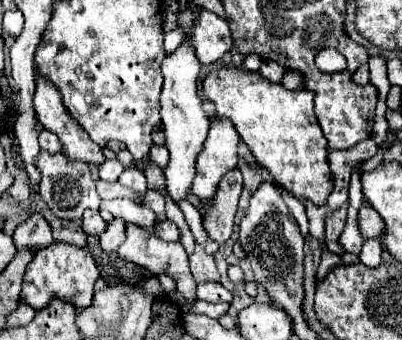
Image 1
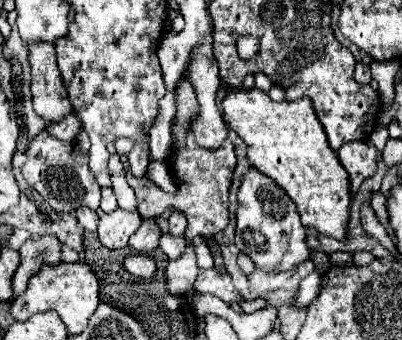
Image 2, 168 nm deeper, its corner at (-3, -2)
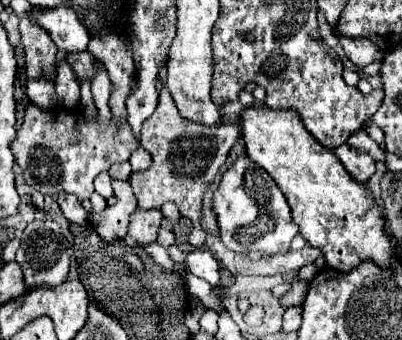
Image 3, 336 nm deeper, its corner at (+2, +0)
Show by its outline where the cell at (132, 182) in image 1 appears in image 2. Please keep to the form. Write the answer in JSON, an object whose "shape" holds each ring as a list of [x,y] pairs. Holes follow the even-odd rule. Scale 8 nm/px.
{"shape":[[[134,144],[132,152],[128,154],[130,160],[130,172],[136,178],[144,178],[146,176],[146,166],[150,162],[150,152],[146,144]]]}

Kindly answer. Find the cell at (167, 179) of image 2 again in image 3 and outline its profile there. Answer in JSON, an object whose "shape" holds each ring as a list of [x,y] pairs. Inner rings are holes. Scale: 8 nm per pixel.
{"shape":[[[139,148],[139,150],[135,150],[131,154],[129,164],[131,164],[131,172],[143,172],[143,170],[147,170],[151,166],[151,156],[149,156],[147,150]]]}

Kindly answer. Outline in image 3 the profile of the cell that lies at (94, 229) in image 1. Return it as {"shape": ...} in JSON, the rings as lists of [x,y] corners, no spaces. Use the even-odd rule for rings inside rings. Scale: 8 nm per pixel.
{"shape":[[[59,192],[57,194],[57,204],[61,208],[61,212],[65,214],[65,218],[73,224],[85,224],[87,222],[87,212],[83,210],[81,202],[77,200],[77,196],[69,194],[69,192]]]}

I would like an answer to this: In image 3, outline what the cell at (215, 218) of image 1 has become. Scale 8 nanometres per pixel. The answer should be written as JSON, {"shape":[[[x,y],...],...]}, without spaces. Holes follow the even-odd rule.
{"shape":[[[163,88],[159,94],[157,108],[153,116],[145,120],[141,136],[139,136],[141,146],[151,154],[153,164],[147,170],[129,176],[133,192],[139,200],[139,208],[151,210],[151,208],[163,206],[165,202],[175,202],[179,206],[181,216],[193,222],[193,230],[187,242],[195,248],[201,248],[205,244],[205,232],[199,226],[201,198],[207,186],[213,182],[215,172],[225,162],[237,138],[239,138],[239,126],[233,126],[233,124],[201,126],[201,124],[193,124],[191,120],[185,120],[179,114],[177,106],[173,104],[169,90]]]}

